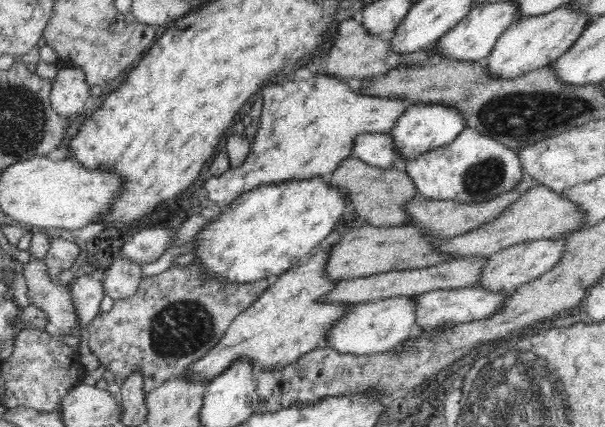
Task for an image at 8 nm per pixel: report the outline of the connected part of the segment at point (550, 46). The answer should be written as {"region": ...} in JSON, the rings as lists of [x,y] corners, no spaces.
{"region":[[[572,2],[548,14],[521,17],[502,32],[483,61],[487,74],[493,78],[501,78],[501,80],[512,80],[532,70],[552,65],[552,62],[560,58],[560,55],[574,46],[574,42],[580,38],[589,23],[587,16],[576,10]]]}

